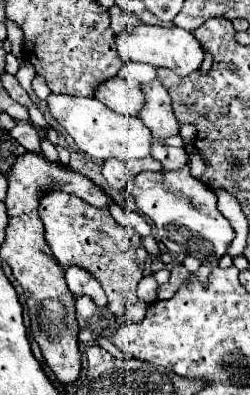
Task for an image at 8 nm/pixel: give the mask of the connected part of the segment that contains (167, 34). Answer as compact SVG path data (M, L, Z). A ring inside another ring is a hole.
M139 22L137 26L129 26L121 34L115 34L115 44L119 56L125 62L141 62L141 64L151 64L155 68L169 68L179 76L195 72L203 62L203 50L197 38L183 28L161 28Z

